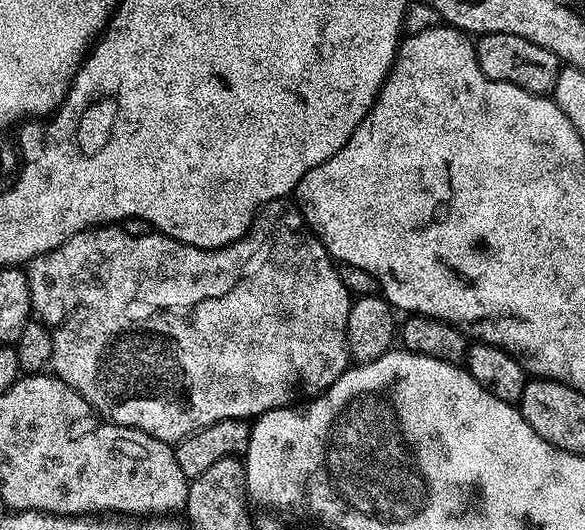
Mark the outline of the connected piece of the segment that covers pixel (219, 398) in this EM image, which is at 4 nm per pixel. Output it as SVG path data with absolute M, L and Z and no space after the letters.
M277 201L268 204L267 210L257 217L246 237L217 251L200 251L197 247L183 245L179 241L156 233L133 239L120 226L106 225L80 231L78 235L63 241L63 245L48 251L46 255L36 255L29 260L27 274L33 311L41 314L38 315L40 320L52 328L52 374L63 380L71 389L78 391L93 406L94 412L108 422L139 430L172 445L188 435L210 427L212 423L224 419L249 421L265 411L288 407L298 401L312 401L318 395L322 395L351 366L348 343L351 296L343 281L337 276L334 260L324 245L312 232L300 229L300 214L295 211L282 213L281 206L283 205Z

